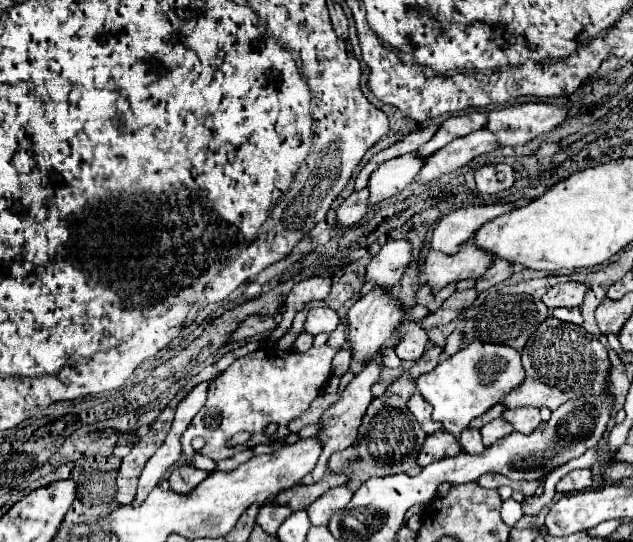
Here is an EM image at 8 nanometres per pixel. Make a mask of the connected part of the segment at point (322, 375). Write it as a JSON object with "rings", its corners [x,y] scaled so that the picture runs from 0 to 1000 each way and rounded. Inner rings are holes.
{"rings":[[[509,637],[502,644],[490,640],[483,651],[420,640],[401,648],[398,655],[373,662],[351,692],[344,692],[332,707],[325,747],[310,762],[300,788],[288,803],[291,839],[306,839],[303,814],[310,806],[322,806],[325,821],[316,828],[316,836],[329,839],[338,851],[360,847],[408,817],[430,821],[436,814],[449,814],[458,803],[455,780],[474,769],[490,751],[490,744],[502,732],[506,718],[518,703],[521,666],[531,655],[531,648],[534,644],[524,644],[518,637]],[[423,780],[442,784],[442,795],[433,806],[417,803]],[[376,795],[395,795],[398,810],[389,821],[360,825],[360,810]]]}

